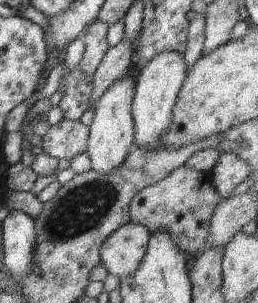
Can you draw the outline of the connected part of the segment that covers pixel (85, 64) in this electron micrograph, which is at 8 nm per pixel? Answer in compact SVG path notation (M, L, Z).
M96 20L88 30L86 34L82 34L82 40L86 45L86 52L82 56L82 61L78 68L84 73L84 76L93 82L93 76L96 74L100 62L106 56L106 52L110 50L110 46L107 42L107 32L109 30L109 24L106 22L100 22Z

